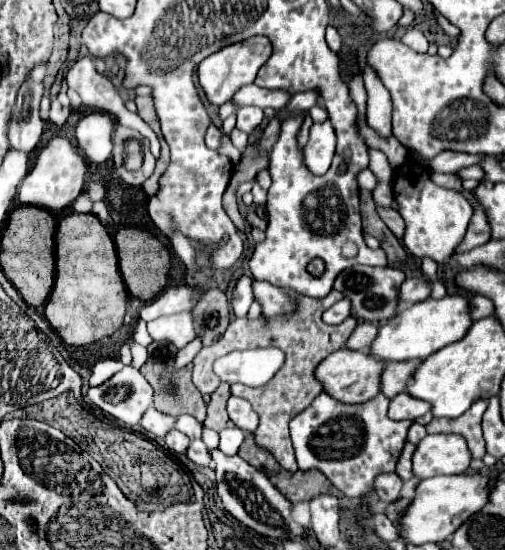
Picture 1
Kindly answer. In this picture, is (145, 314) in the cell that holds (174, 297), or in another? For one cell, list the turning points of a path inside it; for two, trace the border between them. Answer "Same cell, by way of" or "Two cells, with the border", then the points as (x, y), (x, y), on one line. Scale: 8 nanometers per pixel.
Same cell, by way of (159, 306)

